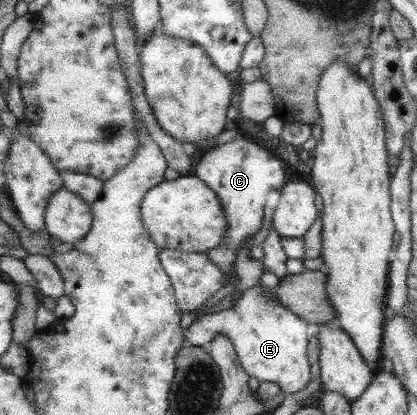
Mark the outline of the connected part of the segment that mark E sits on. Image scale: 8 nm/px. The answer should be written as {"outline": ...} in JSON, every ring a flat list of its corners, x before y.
{"outline":[[262,285,241,295,235,308,225,307,201,315,185,332,188,344,208,347,215,337,225,335,232,340,241,365,251,376,263,381,278,383,285,394,303,391,311,381,311,363,307,357,307,345,313,327,294,311,283,306,279,298]]}

